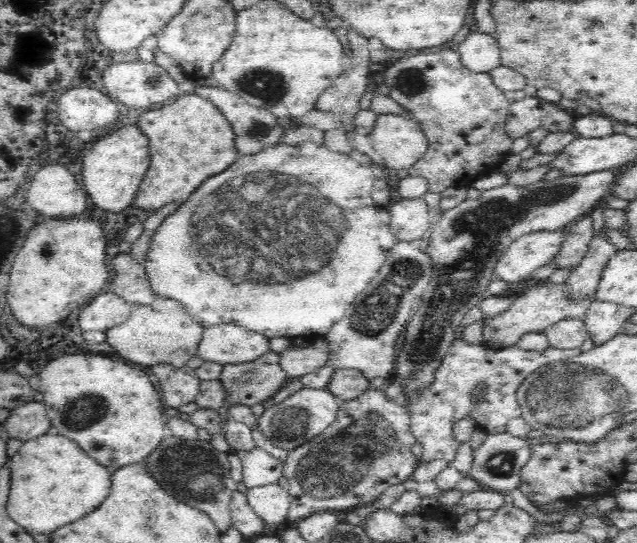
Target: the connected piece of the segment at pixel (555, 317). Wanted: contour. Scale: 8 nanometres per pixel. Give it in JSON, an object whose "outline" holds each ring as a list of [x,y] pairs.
{"outline":[[[542,282],[527,289],[521,296],[514,299],[511,306],[502,313],[492,316],[482,326],[482,342],[491,348],[507,348],[517,344],[517,341],[527,332],[544,332],[552,324],[560,320],[579,317],[584,320],[584,316],[590,304],[595,298],[585,298],[585,300],[570,300],[564,292],[564,283],[553,284],[552,282]]]}

